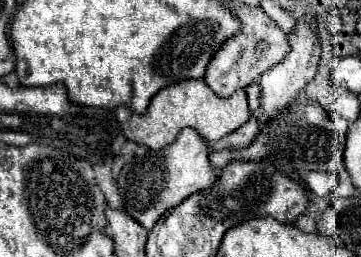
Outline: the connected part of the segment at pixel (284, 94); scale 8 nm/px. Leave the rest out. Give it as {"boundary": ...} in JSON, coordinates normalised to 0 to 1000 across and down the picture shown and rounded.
{"boundary":[[[842,62],[820,78],[814,117],[803,125],[803,202],[798,218],[765,249],[759,265],[737,272],[720,296],[720,335],[726,335],[726,475],[737,475],[748,451],[759,451],[765,436],[776,436],[781,420],[792,420],[803,397],[814,397],[825,381],[825,366],[842,350],[842,335],[870,304],[875,265],[881,265],[881,233],[892,210],[892,179],[886,179],[886,140],[881,140],[881,101],[864,70]]]}

